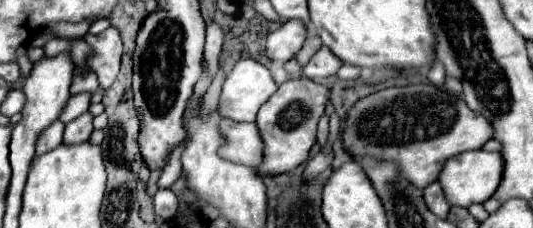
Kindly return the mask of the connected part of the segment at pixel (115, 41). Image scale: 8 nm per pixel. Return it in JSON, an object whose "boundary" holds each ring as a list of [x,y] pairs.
{"boundary":[[[111,26],[97,36],[85,34],[83,38],[95,50],[95,54],[91,56],[89,68],[99,76],[99,86],[107,90],[119,74],[119,62],[121,62],[121,52],[123,52],[119,32]]]}

